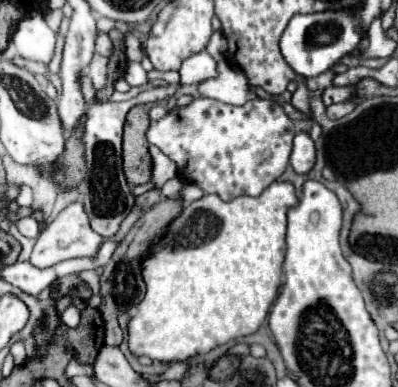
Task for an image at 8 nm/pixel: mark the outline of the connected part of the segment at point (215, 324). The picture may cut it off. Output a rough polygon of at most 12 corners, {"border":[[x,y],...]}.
{"border":[[291,182],[183,204],[141,260],[129,350],[183,362],[257,332]]}

